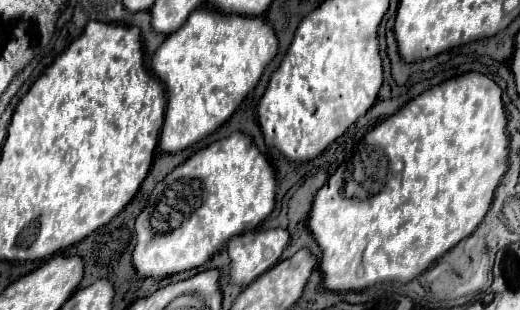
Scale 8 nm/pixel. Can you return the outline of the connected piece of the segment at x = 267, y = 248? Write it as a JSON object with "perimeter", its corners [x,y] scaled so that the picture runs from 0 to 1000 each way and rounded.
{"perimeter":[[[544,735],[483,742],[448,761],[437,781],[437,813],[444,832],[440,910],[479,923],[494,890],[537,845],[552,781],[556,748]]]}

